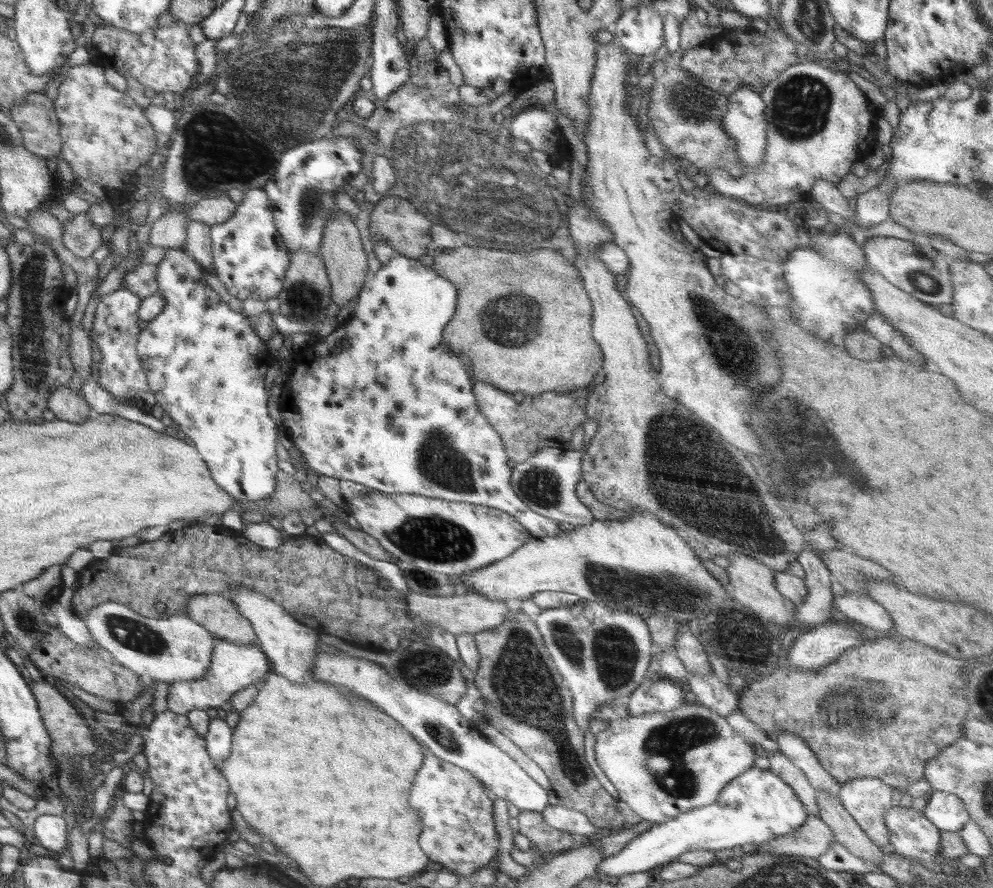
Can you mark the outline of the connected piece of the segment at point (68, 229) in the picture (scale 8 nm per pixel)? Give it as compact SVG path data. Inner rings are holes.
M76 209L62 231L61 243L72 254L87 259L102 245L100 228L90 221L87 209Z

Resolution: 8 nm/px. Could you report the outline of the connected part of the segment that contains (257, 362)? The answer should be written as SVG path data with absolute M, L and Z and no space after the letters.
M178 247L168 248L166 250L166 256L162 258L162 262L156 264L158 270L156 270L156 281L158 281L158 290L160 295L164 297L164 305L160 314L157 314L148 321L148 325L144 330L141 330L141 334L138 335L136 344L136 351L138 351L138 358L142 363L142 368L147 376L148 386L154 395L155 403L158 402L162 406L163 412L166 412L172 422L176 422L180 429L188 438L194 441L194 446L198 449L200 456L208 465L208 469L212 472L212 479L216 481L217 485L220 485L224 491L229 495L236 498L236 504L226 512L226 516L222 516L221 525L228 529L241 531L242 529L242 515L244 513L244 505L258 499L272 496L274 489L276 489L276 473L278 473L278 456L276 455L275 447L279 444L279 426L272 421L270 415L268 415L268 398L266 397L266 391L264 390L264 379L267 368L274 363L274 357L268 353L266 349L265 341L255 334L255 331L251 328L248 317L245 317L240 312L231 310L230 307L220 300L220 296L204 281L204 270L200 265L196 264L192 257L185 253Z

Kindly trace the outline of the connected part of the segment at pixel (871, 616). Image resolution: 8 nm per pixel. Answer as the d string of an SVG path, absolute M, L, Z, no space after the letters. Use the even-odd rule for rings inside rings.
M848 592L842 597L834 598L832 604L847 620L862 623L885 635L895 633L890 613L866 595Z

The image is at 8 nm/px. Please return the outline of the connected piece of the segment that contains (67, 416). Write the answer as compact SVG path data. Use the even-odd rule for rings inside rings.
M67 384L52 391L47 408L55 414L56 419L76 424L94 415L84 393L81 390L72 391Z

